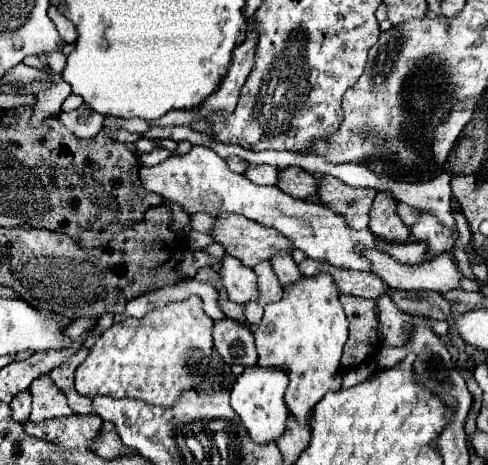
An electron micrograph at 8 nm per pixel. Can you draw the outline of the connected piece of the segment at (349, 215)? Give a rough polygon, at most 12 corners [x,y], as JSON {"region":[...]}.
{"region":[[331,175],[317,183],[321,203],[355,231],[367,227],[375,189],[351,189]]}

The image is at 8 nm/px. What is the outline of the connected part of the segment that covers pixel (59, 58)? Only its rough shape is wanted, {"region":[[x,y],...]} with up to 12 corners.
{"region":[[45,53],[45,63],[51,71],[61,73],[65,67],[65,53]]}

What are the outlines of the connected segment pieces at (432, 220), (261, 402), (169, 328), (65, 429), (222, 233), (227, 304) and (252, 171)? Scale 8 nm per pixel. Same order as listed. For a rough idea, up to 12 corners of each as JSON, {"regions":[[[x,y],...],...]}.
{"regions":[[[429,211],[409,227],[409,241],[427,245],[427,261],[449,253],[451,229]],[[251,365],[231,407],[257,443],[275,441],[289,409],[287,373]],[[201,299],[115,321],[77,367],[87,397],[171,407],[213,349]],[[69,415],[23,429],[63,449],[85,449],[101,427],[99,415]],[[239,215],[215,217],[211,237],[247,267],[289,249]],[[219,291],[219,307],[227,317],[243,321],[241,305]],[[253,165],[243,175],[257,185],[275,185],[277,167]]]}

